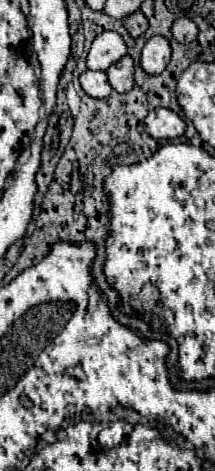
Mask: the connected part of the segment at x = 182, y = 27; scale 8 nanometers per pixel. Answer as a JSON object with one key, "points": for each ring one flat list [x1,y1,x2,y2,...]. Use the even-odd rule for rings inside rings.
{"points":[[181,17,181,19,177,19,177,21,173,23,171,33,173,33,173,37,175,37,179,43,191,43,191,41,197,39,199,27,195,25,195,21,191,21,191,19,187,19,187,17]]}

